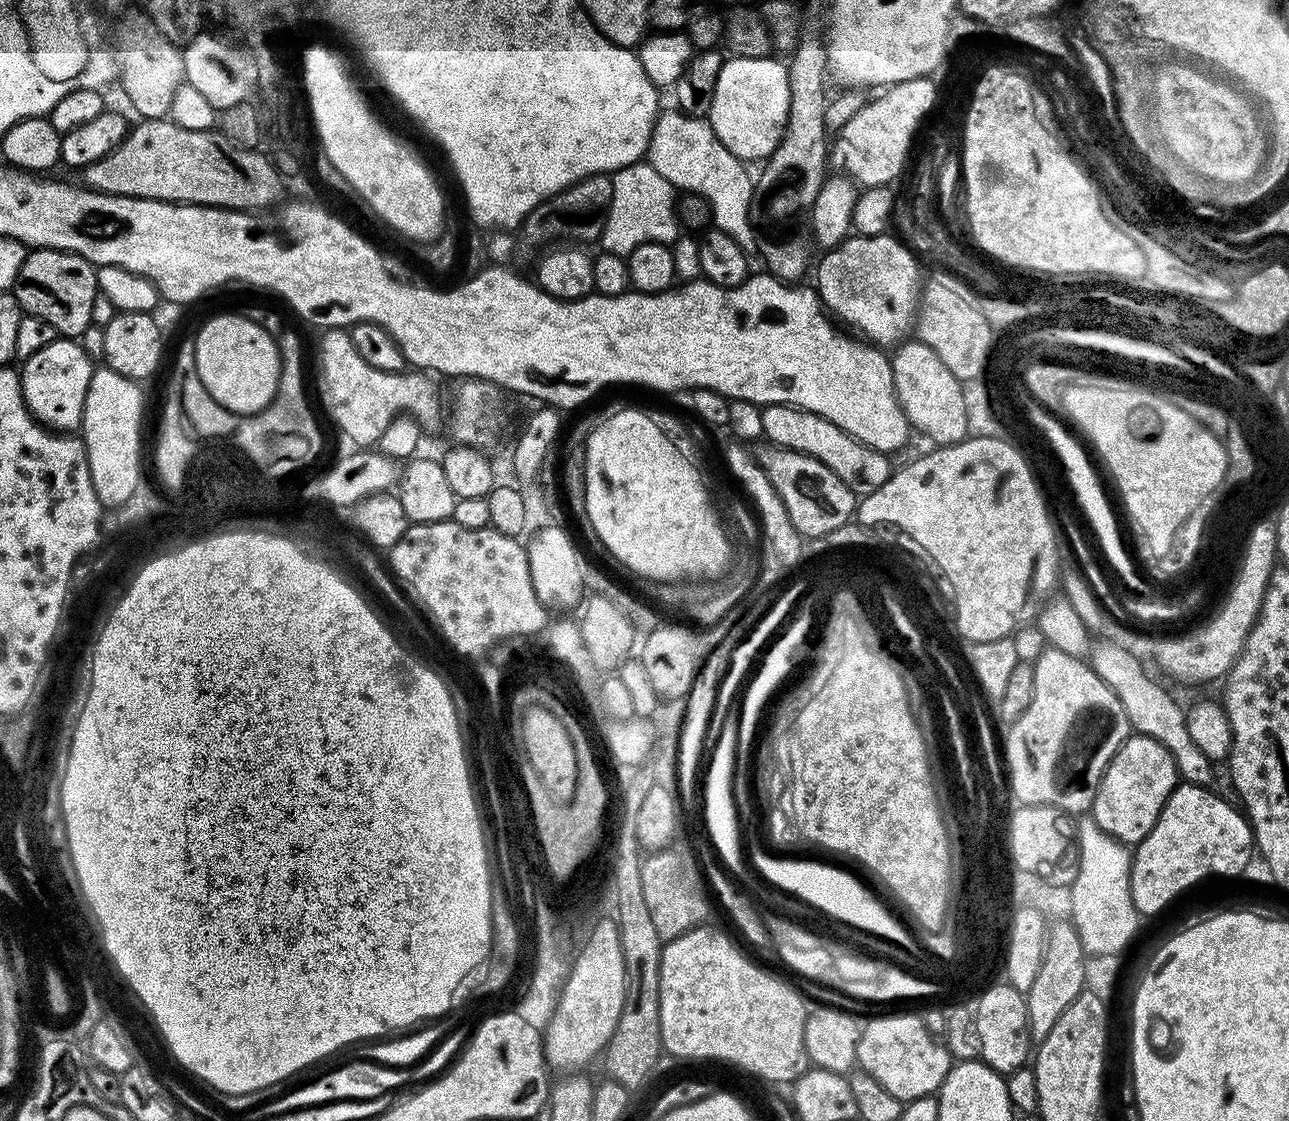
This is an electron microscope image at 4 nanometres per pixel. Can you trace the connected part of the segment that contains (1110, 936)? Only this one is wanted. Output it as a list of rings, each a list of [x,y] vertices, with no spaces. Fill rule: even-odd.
[[[1091,818],[1079,821],[1074,832],[1078,845],[1076,877],[1070,883],[1073,892],[1072,924],[1080,936],[1085,953],[1112,952],[1119,948],[1133,930],[1135,921],[1128,899],[1128,872],[1133,853],[1129,845],[1120,843],[1104,832]]]

